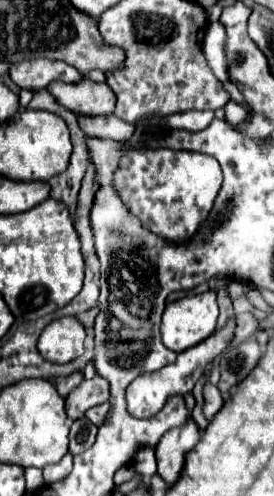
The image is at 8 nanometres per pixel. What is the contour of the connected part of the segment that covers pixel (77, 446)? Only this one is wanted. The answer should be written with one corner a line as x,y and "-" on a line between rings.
80,418
70,428
70,454
80,454
94,444
94,426
88,418

